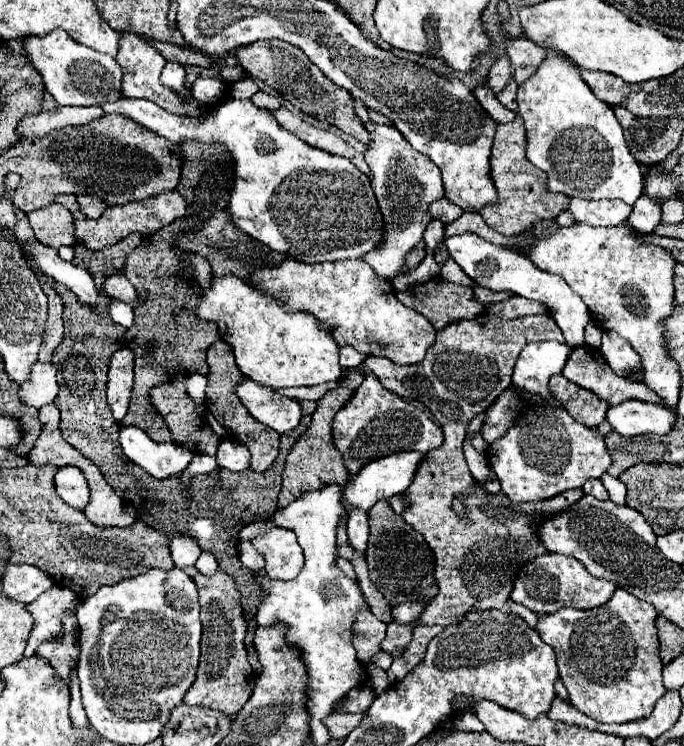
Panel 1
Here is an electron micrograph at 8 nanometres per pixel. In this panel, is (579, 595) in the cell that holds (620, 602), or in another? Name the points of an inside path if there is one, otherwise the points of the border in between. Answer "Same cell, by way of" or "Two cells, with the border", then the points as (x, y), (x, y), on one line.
Two cells, with the border (539, 615), (556, 613), (559, 609), (565, 607), (572, 607), (576, 610), (600, 607), (611, 600), (612, 594), (618, 588)

